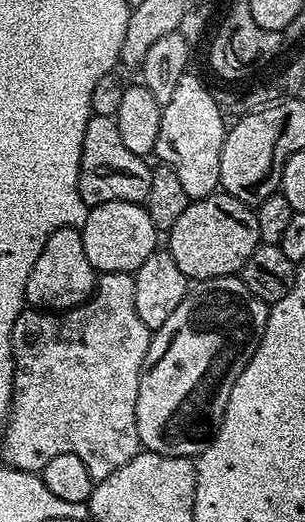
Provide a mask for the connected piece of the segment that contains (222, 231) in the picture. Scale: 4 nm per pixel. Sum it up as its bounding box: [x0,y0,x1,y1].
[165,190,260,282]

